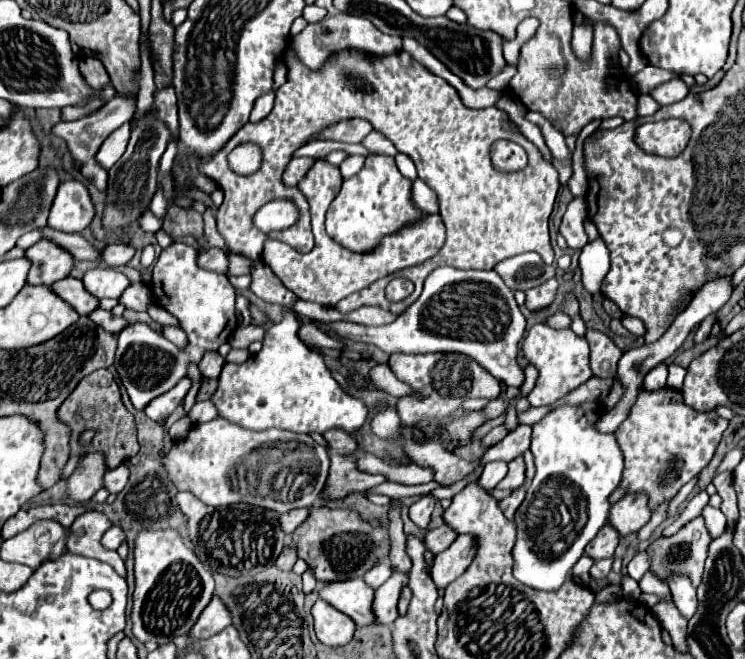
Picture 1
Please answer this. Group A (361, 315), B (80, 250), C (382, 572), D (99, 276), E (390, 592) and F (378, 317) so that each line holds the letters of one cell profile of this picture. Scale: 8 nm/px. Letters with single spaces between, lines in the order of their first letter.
A F
B
C
D
E

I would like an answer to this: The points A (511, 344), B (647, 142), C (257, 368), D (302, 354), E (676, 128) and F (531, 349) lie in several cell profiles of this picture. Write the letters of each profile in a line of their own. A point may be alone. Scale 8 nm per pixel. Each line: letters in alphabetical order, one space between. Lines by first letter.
A
B E
C D
F

